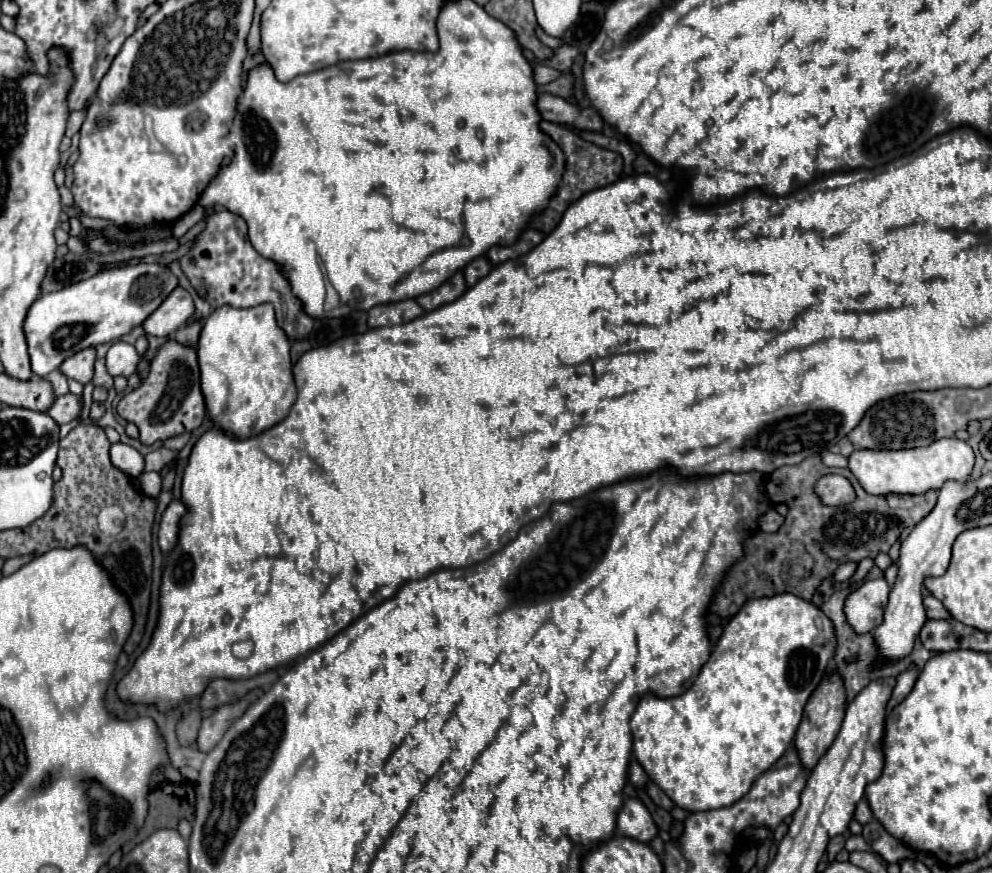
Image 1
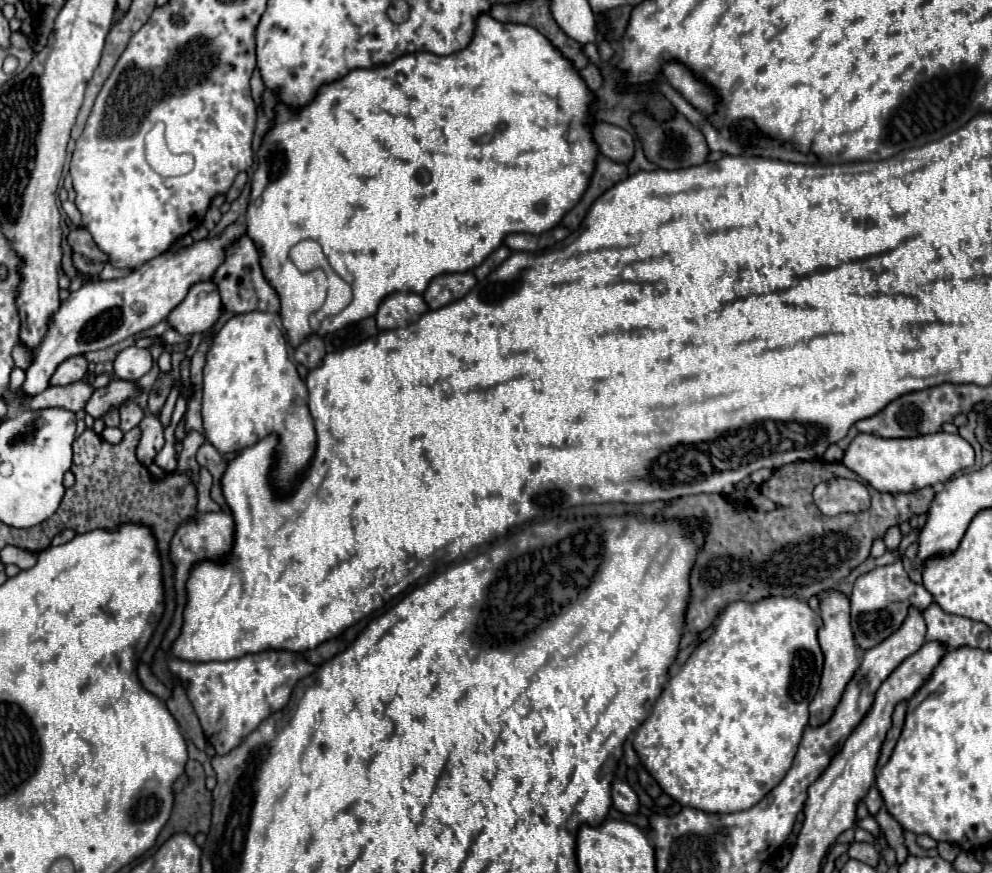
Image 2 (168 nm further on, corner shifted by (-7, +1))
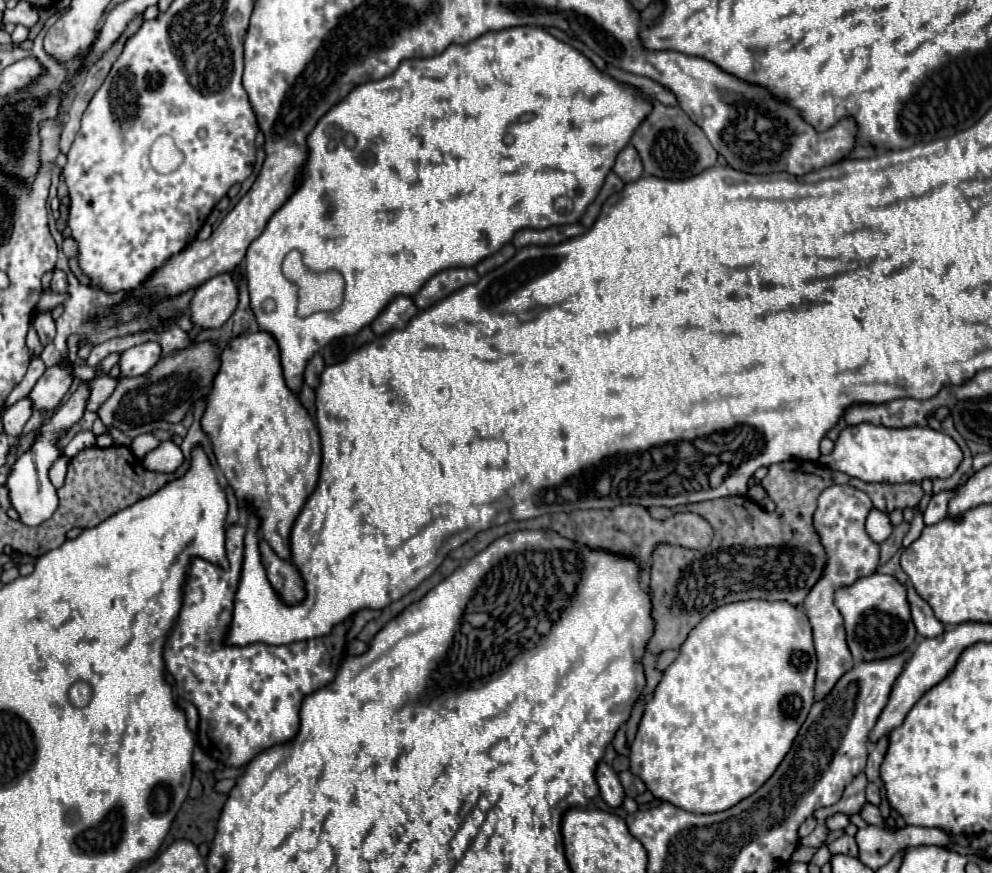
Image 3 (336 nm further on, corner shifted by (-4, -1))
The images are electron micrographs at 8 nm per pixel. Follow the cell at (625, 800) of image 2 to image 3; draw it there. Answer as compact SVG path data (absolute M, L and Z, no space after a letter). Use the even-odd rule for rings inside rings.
M598 762L598 768L596 768L596 784L598 784L600 796L604 798L604 802L608 806L612 806L612 808L622 806L624 788L622 788L622 784L618 780L618 774L606 762Z

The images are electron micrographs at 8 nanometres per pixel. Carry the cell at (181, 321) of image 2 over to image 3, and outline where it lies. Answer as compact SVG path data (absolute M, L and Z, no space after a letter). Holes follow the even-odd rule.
M218 274L198 286L190 314L192 322L200 328L220 328L238 306L238 286L232 274Z

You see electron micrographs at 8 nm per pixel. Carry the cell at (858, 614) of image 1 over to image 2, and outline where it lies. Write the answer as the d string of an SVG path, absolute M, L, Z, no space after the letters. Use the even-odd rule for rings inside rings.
M920 527L912 528L909 534L902 538L898 547L899 556L893 564L875 568L855 580L855 586L853 586L853 592L849 598L851 600L851 628L853 628L857 644L863 650L877 646L889 634L893 634L903 624L909 606L917 606L917 608L925 610L925 608L929 608L929 604L935 602L925 586L919 586L913 580L909 580L901 558L908 546L918 540L919 532Z

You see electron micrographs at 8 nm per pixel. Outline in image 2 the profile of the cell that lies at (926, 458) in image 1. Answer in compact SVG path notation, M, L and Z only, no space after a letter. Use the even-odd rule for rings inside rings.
M937 432L919 438L877 438L871 434L859 434L847 448L843 464L857 472L879 492L915 492L937 482L947 482L955 472L975 464L973 446L959 434Z

